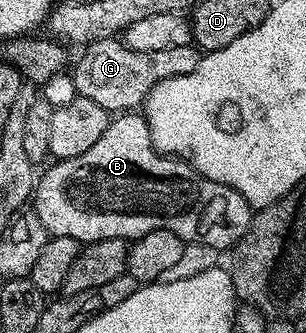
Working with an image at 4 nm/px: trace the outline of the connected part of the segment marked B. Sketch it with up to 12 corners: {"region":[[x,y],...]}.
{"region":[[141,114],[53,162],[31,207],[50,237],[151,230],[232,249],[254,209],[158,152]]}

